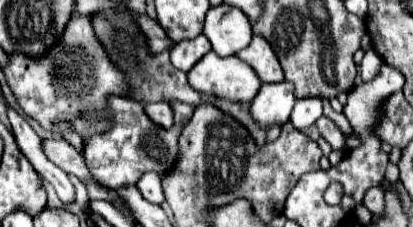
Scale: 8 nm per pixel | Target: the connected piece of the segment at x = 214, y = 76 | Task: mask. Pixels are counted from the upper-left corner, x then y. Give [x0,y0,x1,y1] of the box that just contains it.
[188,51,262,103]

